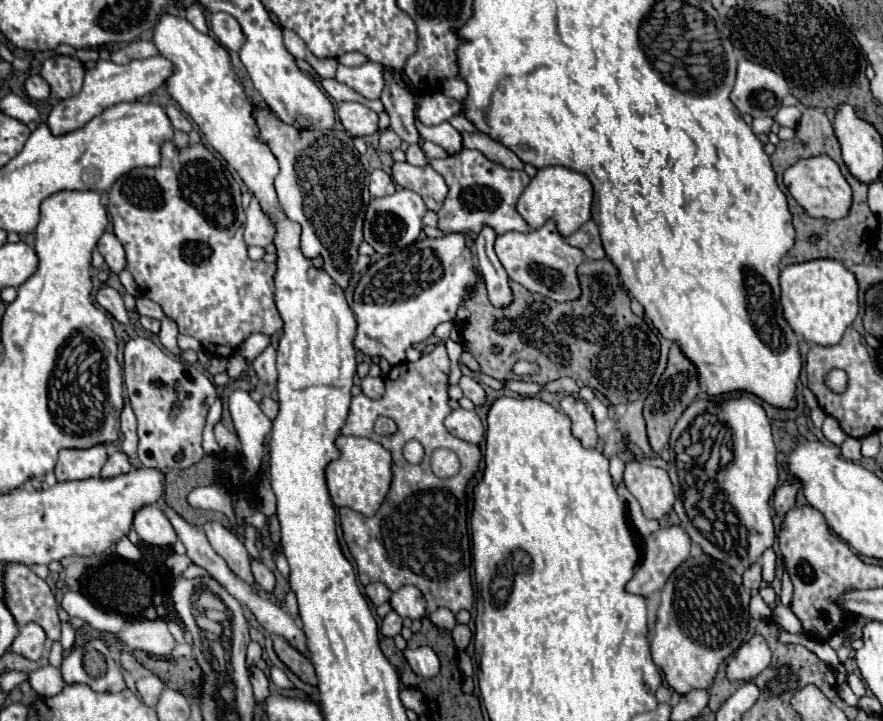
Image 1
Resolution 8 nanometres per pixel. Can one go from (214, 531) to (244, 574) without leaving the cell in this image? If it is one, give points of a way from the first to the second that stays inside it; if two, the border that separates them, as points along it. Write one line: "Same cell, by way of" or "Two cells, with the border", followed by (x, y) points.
Same cell, by way of (232, 552)

